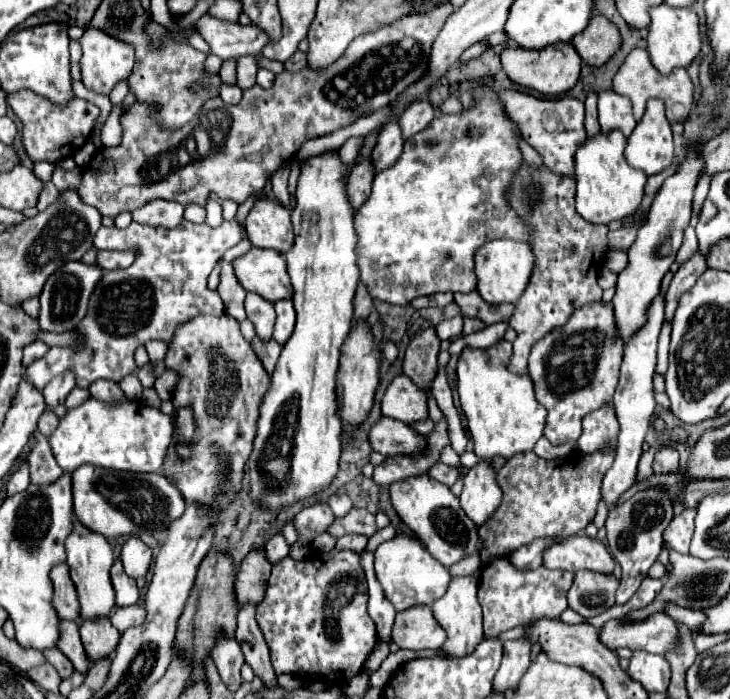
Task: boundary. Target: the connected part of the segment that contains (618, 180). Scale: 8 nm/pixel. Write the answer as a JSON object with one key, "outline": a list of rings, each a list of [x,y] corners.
{"outline":[[[611,130],[607,134],[599,132],[597,136],[587,136],[575,152],[575,202],[577,212],[587,222],[609,224],[613,220],[623,220],[629,214],[633,214],[641,204],[647,174],[627,164],[623,154],[625,144],[627,138],[621,134],[621,130]]]}

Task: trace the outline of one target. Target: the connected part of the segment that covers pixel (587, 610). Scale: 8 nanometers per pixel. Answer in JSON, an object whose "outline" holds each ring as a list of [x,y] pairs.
{"outline":[[[579,570],[575,574],[573,586],[567,592],[569,608],[583,618],[597,616],[603,610],[615,606],[617,586],[619,586],[619,580],[613,574]]]}

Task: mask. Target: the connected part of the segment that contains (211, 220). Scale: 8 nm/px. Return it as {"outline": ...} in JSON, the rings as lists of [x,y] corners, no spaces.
{"outline":[[[207,198],[205,210],[207,210],[205,222],[207,222],[209,226],[219,226],[219,224],[223,222],[223,216],[221,216],[221,204],[219,204],[215,198]]]}

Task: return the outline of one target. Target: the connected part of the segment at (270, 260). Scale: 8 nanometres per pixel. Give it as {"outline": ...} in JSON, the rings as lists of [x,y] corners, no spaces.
{"outline":[[[251,248],[245,256],[233,262],[233,270],[247,292],[257,292],[269,302],[293,298],[287,264],[275,250]]]}

